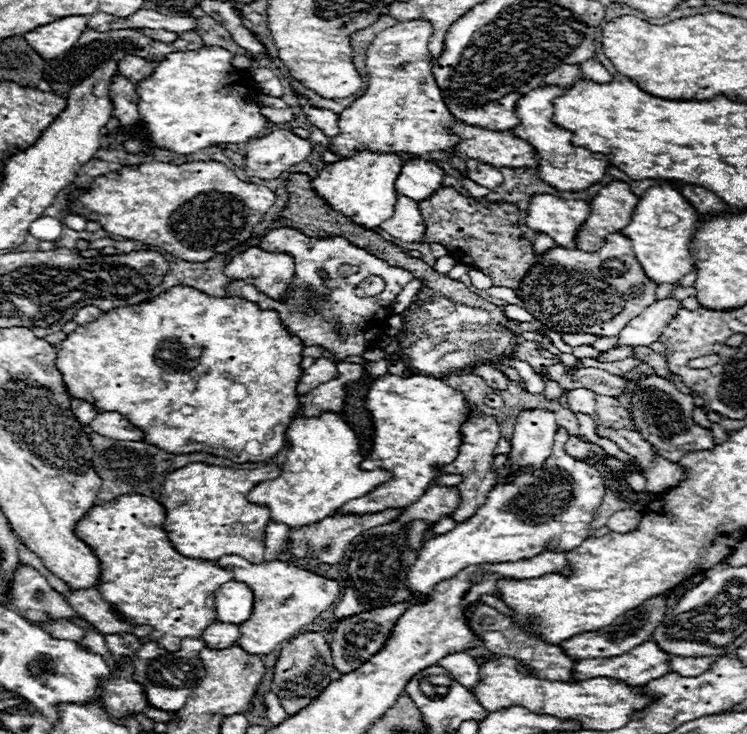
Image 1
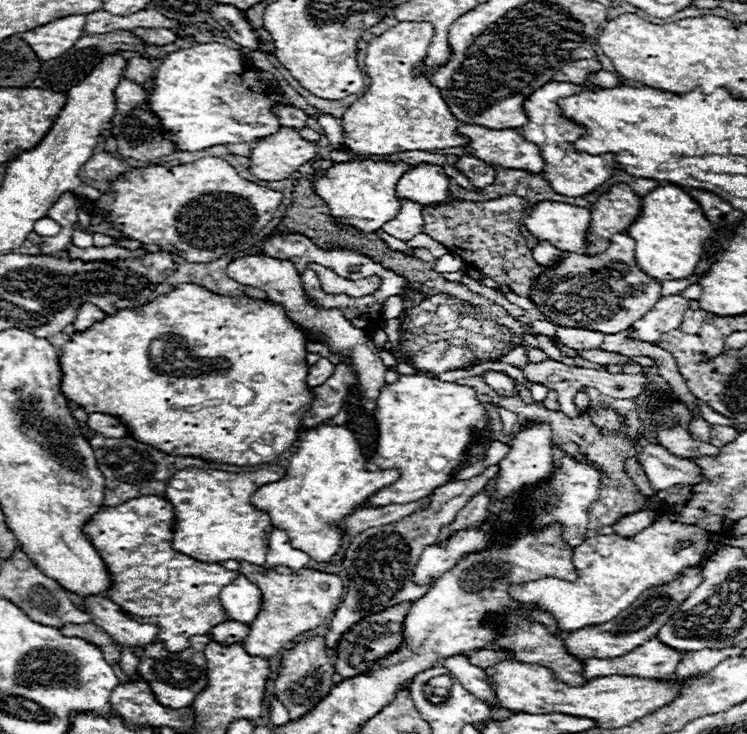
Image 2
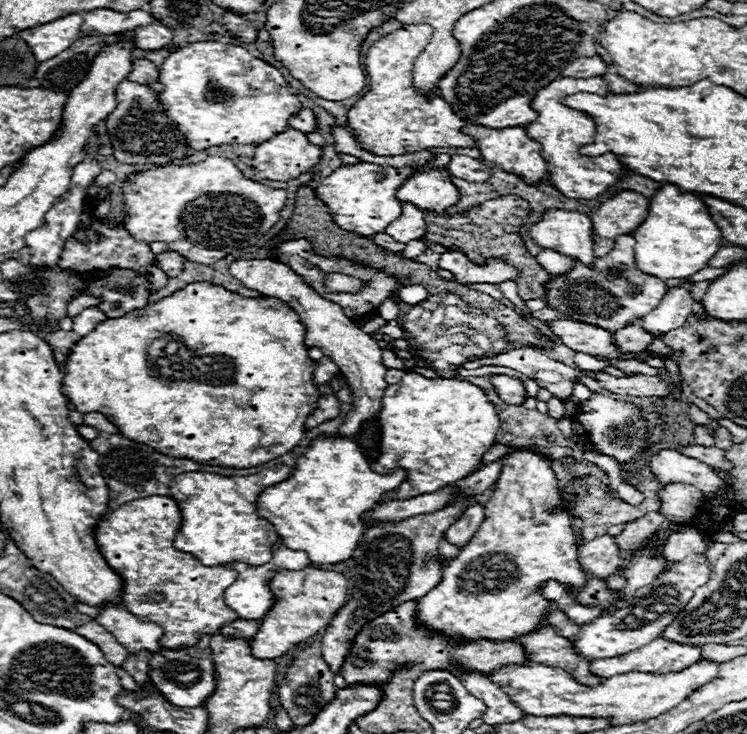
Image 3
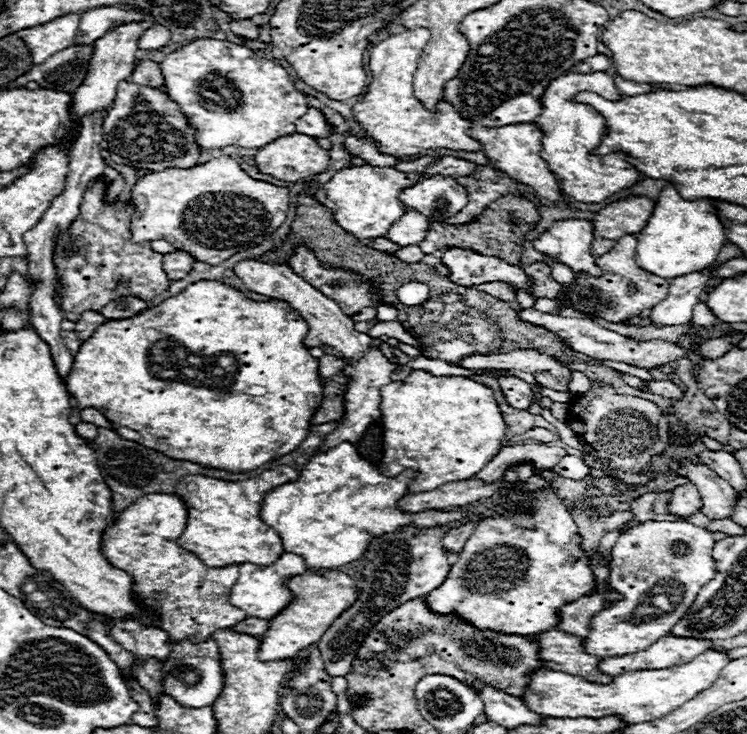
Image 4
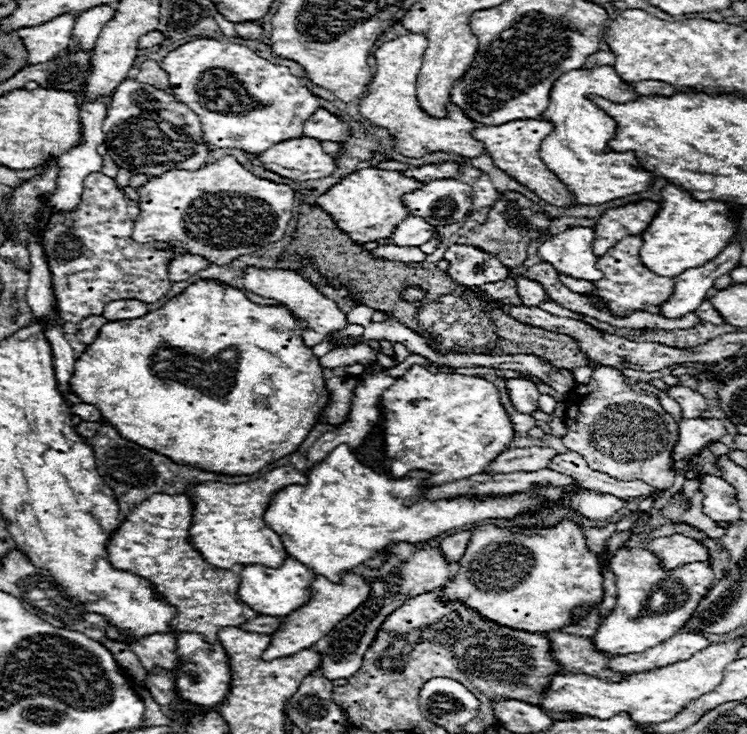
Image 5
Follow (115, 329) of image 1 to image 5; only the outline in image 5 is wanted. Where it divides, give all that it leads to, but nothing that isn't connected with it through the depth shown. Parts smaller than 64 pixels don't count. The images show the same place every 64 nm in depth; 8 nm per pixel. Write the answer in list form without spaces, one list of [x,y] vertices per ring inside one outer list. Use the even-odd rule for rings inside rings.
[[[198,280],[190,284],[182,294],[168,300],[162,308],[152,310],[140,318],[132,320],[116,320],[108,322],[100,328],[96,340],[86,346],[82,356],[76,360],[74,374],[70,378],[70,392],[74,392],[80,402],[92,404],[100,410],[102,420],[100,422],[82,421],[75,427],[76,432],[83,438],[91,438],[97,434],[98,428],[103,422],[112,424],[118,428],[120,436],[126,436],[126,440],[134,440],[136,444],[142,444],[144,448],[154,448],[156,452],[162,452],[162,456],[170,456],[170,460],[178,460],[180,464],[198,464],[200,468],[206,468],[208,472],[222,472],[222,474],[256,474],[266,464],[280,460],[304,442],[304,438],[310,434],[312,426],[316,424],[316,418],[328,404],[328,392],[324,384],[324,372],[320,368],[318,358],[312,354],[308,346],[302,342],[306,322],[298,320],[286,306],[260,306],[250,302],[244,292],[230,288],[228,284],[216,282],[216,280]]]

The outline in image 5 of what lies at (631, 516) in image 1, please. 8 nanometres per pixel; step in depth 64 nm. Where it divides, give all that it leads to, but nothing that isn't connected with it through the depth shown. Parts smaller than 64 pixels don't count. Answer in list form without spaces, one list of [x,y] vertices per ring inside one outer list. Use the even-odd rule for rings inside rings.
[[[666,524],[666,526],[650,528],[646,532],[632,534],[616,550],[610,566],[616,578],[618,602],[614,610],[606,618],[602,618],[598,624],[598,630],[592,640],[598,652],[610,654],[610,656],[644,652],[654,644],[660,644],[662,640],[668,640],[670,636],[678,634],[682,624],[692,616],[694,608],[700,604],[702,596],[706,594],[706,588],[714,580],[710,562],[692,562],[674,570],[664,570],[660,568],[660,558],[648,548],[644,548],[644,542],[648,538],[660,538],[660,536],[672,536],[672,534],[684,534],[698,542],[706,542],[708,538],[702,530],[690,524]]]

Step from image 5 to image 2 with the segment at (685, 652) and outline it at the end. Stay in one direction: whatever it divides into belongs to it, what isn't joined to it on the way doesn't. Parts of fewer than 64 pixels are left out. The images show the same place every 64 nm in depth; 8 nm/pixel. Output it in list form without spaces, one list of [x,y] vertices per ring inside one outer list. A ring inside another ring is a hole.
[[[648,640],[642,648],[634,648],[618,660],[586,660],[582,662],[584,678],[598,676],[640,676],[640,678],[668,678],[676,672],[676,664],[682,652],[666,648],[660,640]]]

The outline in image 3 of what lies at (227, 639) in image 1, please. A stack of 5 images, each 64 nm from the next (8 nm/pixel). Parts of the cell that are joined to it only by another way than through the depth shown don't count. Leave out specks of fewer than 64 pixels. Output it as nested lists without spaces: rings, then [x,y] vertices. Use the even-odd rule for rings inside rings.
[[[234,620],[234,624],[226,624],[218,628],[218,634],[226,638],[252,638],[254,632],[258,632],[258,620],[246,622],[246,620]]]

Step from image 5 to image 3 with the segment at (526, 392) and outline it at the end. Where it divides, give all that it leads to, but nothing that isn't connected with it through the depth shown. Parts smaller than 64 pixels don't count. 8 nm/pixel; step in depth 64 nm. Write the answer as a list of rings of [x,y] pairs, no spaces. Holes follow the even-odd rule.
[[[494,374],[494,376],[490,376],[490,382],[492,382],[496,394],[498,394],[506,404],[522,404],[524,398],[528,396],[524,384],[522,384],[518,378]]]

